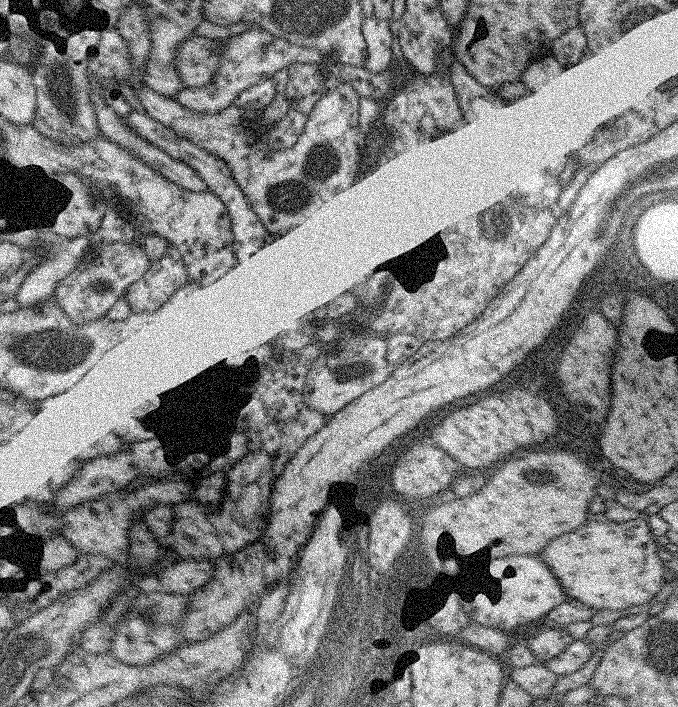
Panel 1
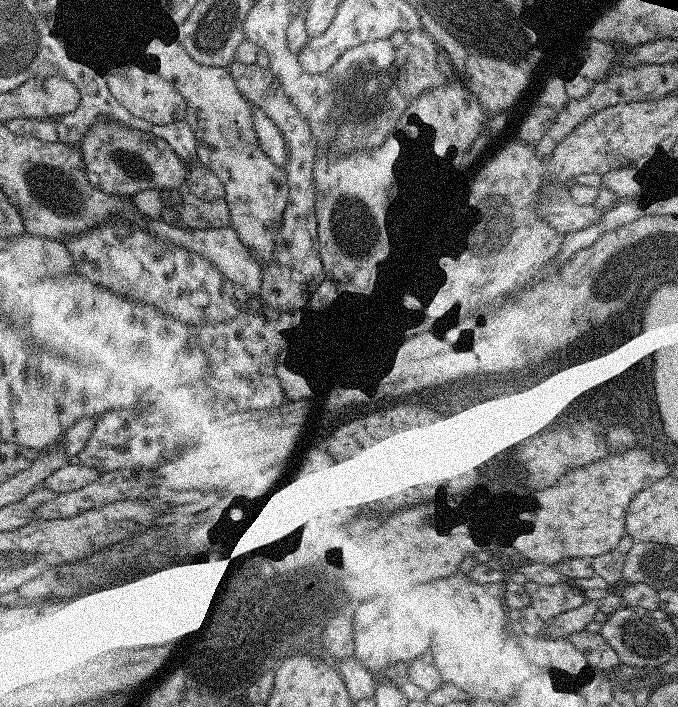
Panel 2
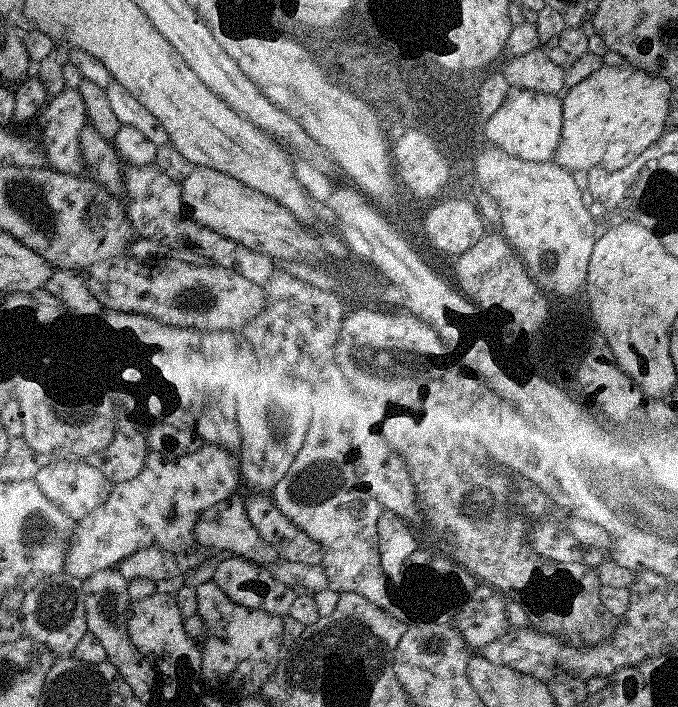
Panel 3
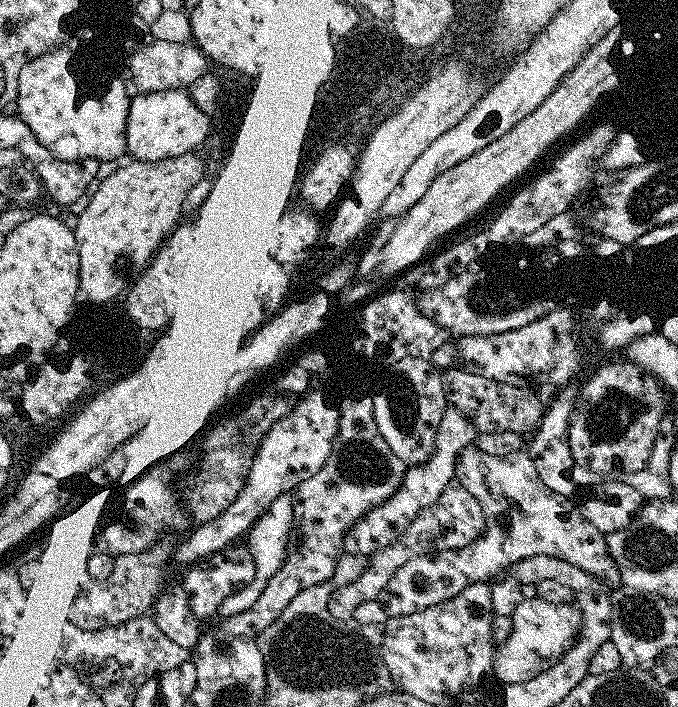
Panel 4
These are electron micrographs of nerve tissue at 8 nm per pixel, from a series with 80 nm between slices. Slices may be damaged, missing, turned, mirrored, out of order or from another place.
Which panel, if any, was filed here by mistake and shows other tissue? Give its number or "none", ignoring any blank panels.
none

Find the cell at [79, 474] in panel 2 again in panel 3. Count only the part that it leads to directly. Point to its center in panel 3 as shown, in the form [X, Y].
[134, 148]

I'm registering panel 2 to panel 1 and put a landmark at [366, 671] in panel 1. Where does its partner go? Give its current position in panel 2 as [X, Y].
[224, 642]

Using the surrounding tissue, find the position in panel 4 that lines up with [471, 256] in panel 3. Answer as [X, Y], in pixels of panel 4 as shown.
[275, 273]

